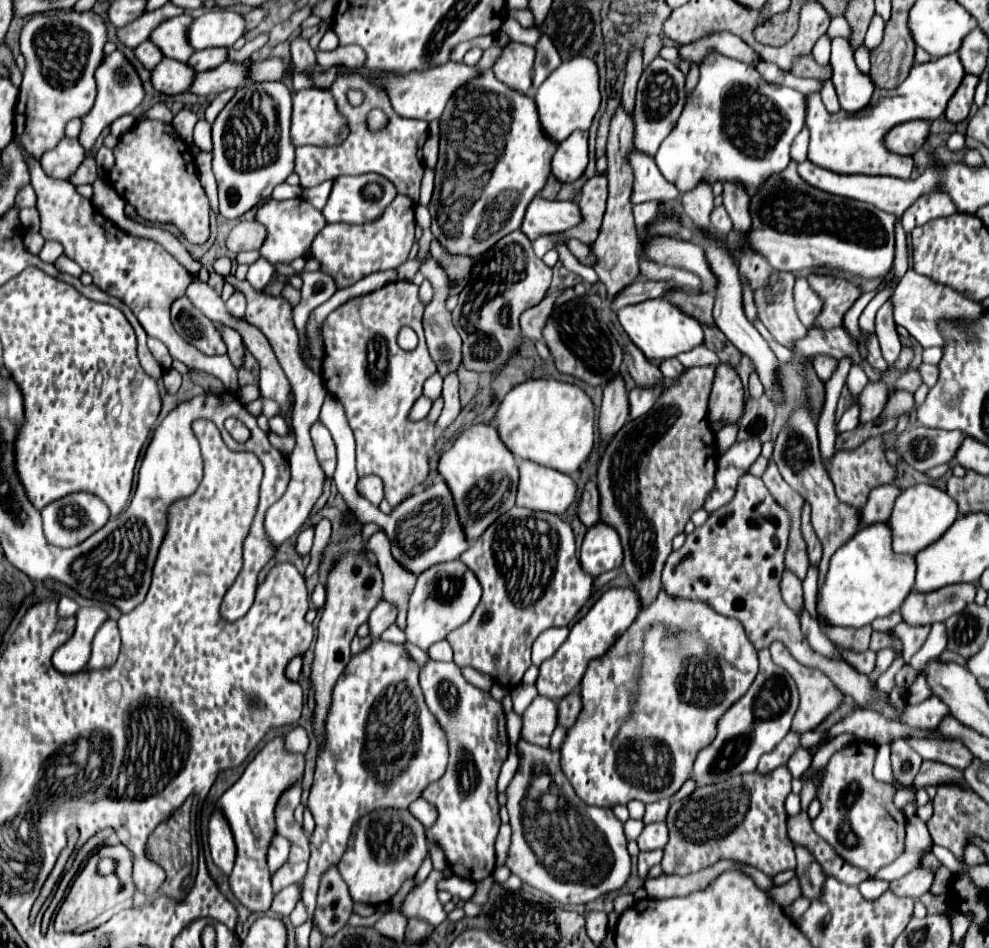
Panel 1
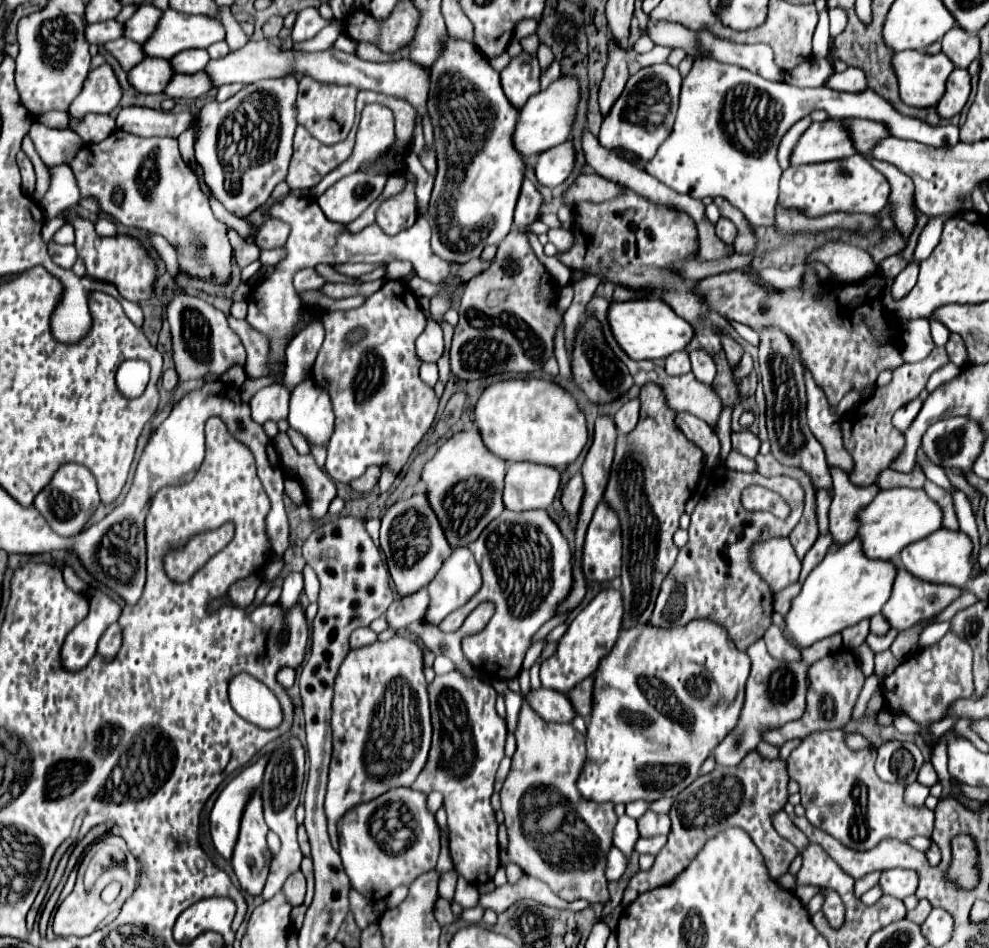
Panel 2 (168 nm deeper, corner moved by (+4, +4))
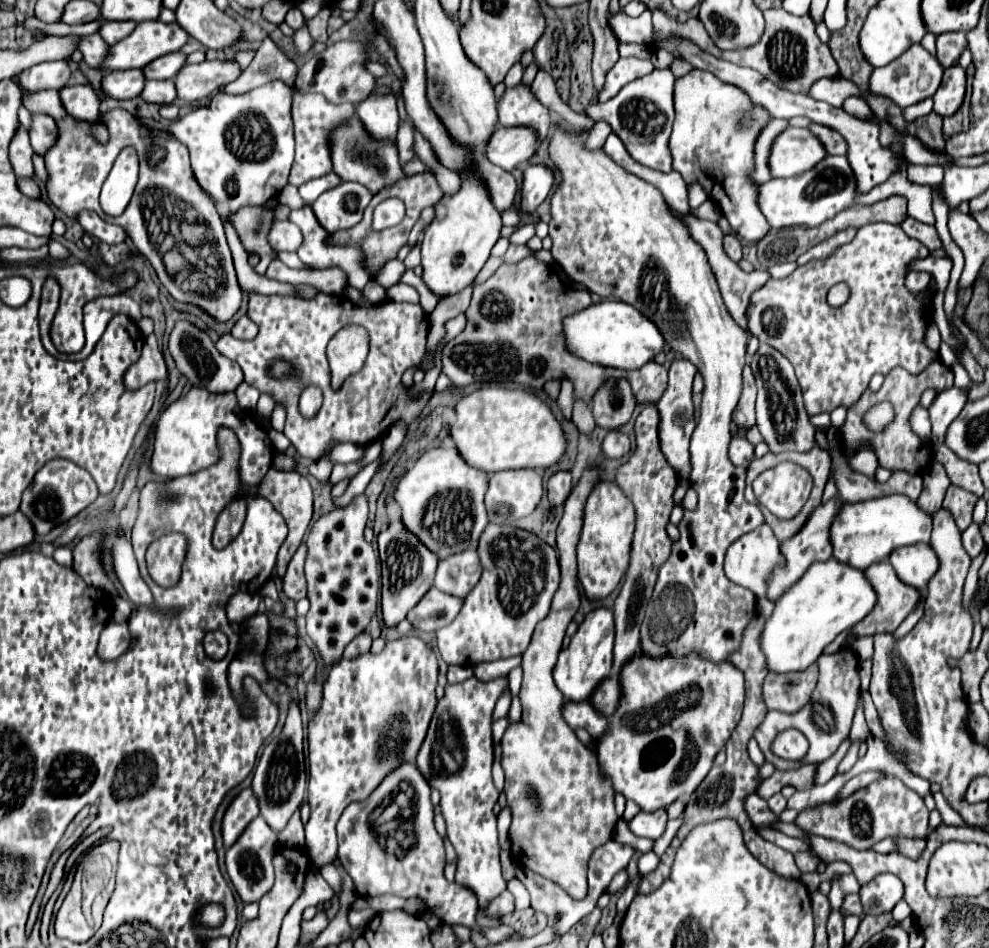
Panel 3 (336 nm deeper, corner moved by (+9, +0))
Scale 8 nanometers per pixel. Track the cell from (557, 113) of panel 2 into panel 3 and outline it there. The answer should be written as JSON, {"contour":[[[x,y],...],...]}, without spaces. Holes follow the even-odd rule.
{"contour":[[[500,127],[486,145],[486,157],[502,169],[516,169],[538,151],[540,135],[534,127]]]}

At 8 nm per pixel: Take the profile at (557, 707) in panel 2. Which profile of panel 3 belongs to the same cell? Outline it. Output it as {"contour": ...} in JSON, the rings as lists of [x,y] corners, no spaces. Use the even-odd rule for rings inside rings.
{"contour":[[[566,701],[562,707],[562,717],[568,723],[568,727],[572,729],[584,727],[594,739],[606,731],[606,723],[608,723],[606,717],[600,717],[592,709],[592,705],[588,705],[588,701],[580,701],[580,703]]]}

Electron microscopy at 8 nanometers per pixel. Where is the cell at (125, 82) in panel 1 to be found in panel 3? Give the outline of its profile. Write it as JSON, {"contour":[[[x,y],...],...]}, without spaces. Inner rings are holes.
{"contour":[[[90,83],[84,85],[70,85],[60,91],[60,99],[66,107],[66,111],[84,121],[92,121],[100,117],[100,97],[92,89]]]}

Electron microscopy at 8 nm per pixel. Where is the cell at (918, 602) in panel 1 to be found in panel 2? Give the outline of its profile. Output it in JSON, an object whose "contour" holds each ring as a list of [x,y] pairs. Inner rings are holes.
{"contour":[[[897,565],[897,577],[893,581],[893,591],[889,601],[883,605],[881,615],[887,619],[887,623],[897,629],[909,629],[913,625],[917,625],[921,619],[931,619],[933,615],[941,613],[947,605],[951,605],[957,597],[961,595],[961,589],[951,587],[951,585],[935,585],[935,583],[925,583],[917,577],[913,577],[911,573],[907,573],[901,565]]]}

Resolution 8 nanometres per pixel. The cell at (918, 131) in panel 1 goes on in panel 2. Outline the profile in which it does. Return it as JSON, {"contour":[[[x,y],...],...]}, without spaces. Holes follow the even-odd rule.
{"contour":[[[845,119],[843,121],[853,147],[857,149],[857,153],[869,155],[873,145],[879,143],[881,139],[885,139],[889,135],[885,125],[877,125],[877,121],[865,121],[865,119]]]}

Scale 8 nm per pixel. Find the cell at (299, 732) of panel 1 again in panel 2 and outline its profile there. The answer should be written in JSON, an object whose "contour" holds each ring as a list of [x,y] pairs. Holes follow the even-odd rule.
{"contour":[[[269,755],[259,759],[255,765],[243,769],[219,793],[219,797],[213,805],[211,837],[213,837],[213,843],[215,843],[217,851],[225,859],[231,859],[231,853],[233,853],[233,847],[235,847],[235,841],[237,841],[237,833],[239,833],[239,825],[241,825],[241,813],[245,811],[245,805],[249,803],[249,797],[253,797],[253,793],[261,785],[267,757]]]}

